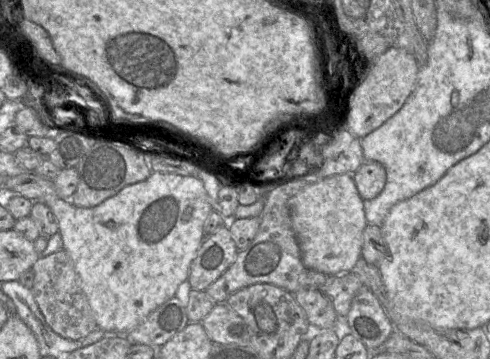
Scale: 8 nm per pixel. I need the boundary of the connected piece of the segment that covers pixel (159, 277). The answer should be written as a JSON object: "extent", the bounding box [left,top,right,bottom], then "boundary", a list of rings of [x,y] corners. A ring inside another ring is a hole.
{"extent":[31,172,213,334],"boundary":[[[152,172],[146,180],[125,186],[116,195],[91,208],[77,207],[70,200],[60,198],[58,194],[49,194],[43,196],[43,198],[31,201],[45,203],[56,217],[59,226],[58,232],[63,241],[63,249],[73,262],[80,281],[80,287],[88,300],[97,327],[106,334],[126,334],[137,327],[158,306],[175,296],[178,286],[188,278],[190,265],[203,242],[204,223],[213,210],[203,183],[199,179],[192,176],[180,176],[161,172]],[[189,207],[191,208],[191,213],[187,214],[186,210]]]}

